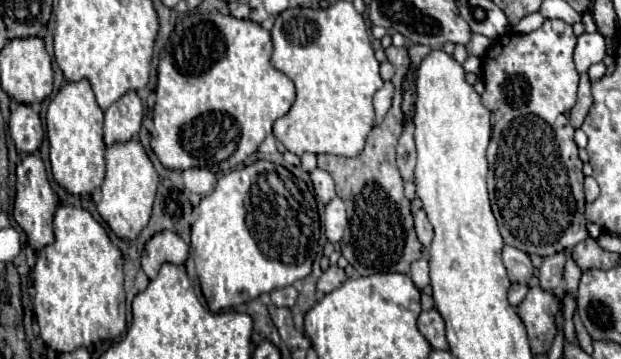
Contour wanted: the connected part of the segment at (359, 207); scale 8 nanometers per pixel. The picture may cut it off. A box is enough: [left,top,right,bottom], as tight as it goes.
[318,46,424,276]

